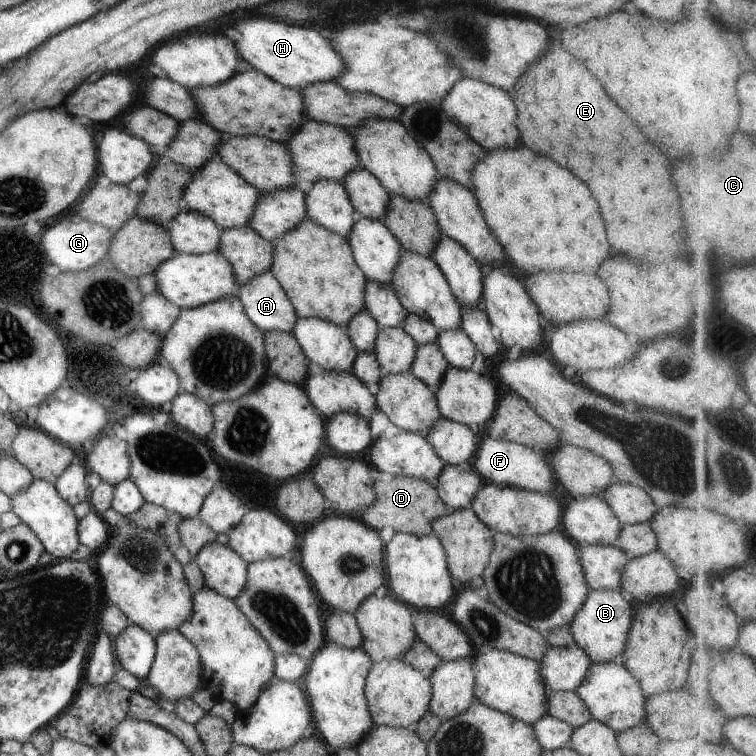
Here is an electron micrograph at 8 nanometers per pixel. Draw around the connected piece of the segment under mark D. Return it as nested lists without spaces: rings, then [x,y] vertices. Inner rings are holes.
[[[382,473],[377,480],[374,480],[373,490],[377,499],[375,504],[366,508],[358,518],[365,526],[376,532],[389,527],[395,532],[418,537],[429,536],[432,533],[432,520],[436,521],[438,518],[451,514],[451,511],[439,498],[434,483],[428,481]]]

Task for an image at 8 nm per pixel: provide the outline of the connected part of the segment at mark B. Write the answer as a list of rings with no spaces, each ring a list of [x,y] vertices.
[[[591,590],[584,607],[570,625],[571,634],[576,646],[592,660],[593,664],[619,661],[628,643],[632,620],[632,606],[624,600],[620,591]]]

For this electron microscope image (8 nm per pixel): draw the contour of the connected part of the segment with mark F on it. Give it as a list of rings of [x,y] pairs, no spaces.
[[[491,437],[482,440],[474,452],[472,463],[475,471],[484,480],[494,482],[494,484],[502,484],[502,486],[514,486],[514,488],[524,488],[524,490],[532,490],[532,492],[549,494],[554,490],[557,483],[547,456],[510,441]]]

